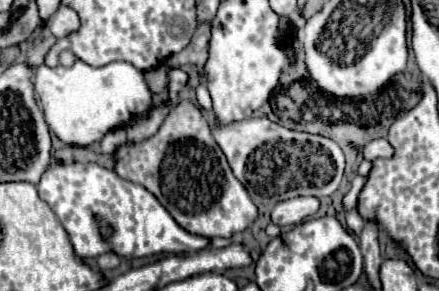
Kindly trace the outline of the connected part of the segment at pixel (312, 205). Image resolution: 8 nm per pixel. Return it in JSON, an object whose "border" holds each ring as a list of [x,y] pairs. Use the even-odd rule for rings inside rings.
{"border":[[[313,197],[287,199],[287,201],[281,201],[273,207],[271,221],[279,227],[299,225],[299,223],[303,223],[303,219],[315,215],[317,209],[319,209],[319,199],[313,199]]]}

